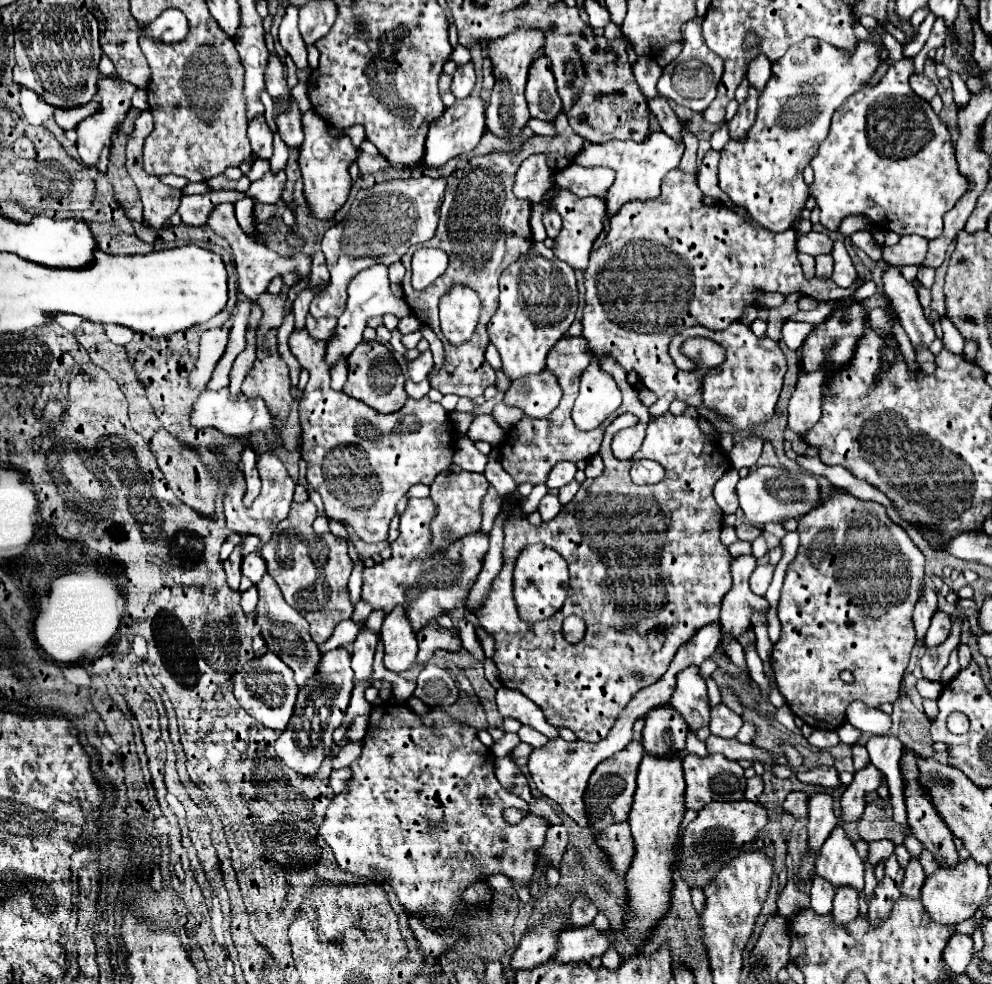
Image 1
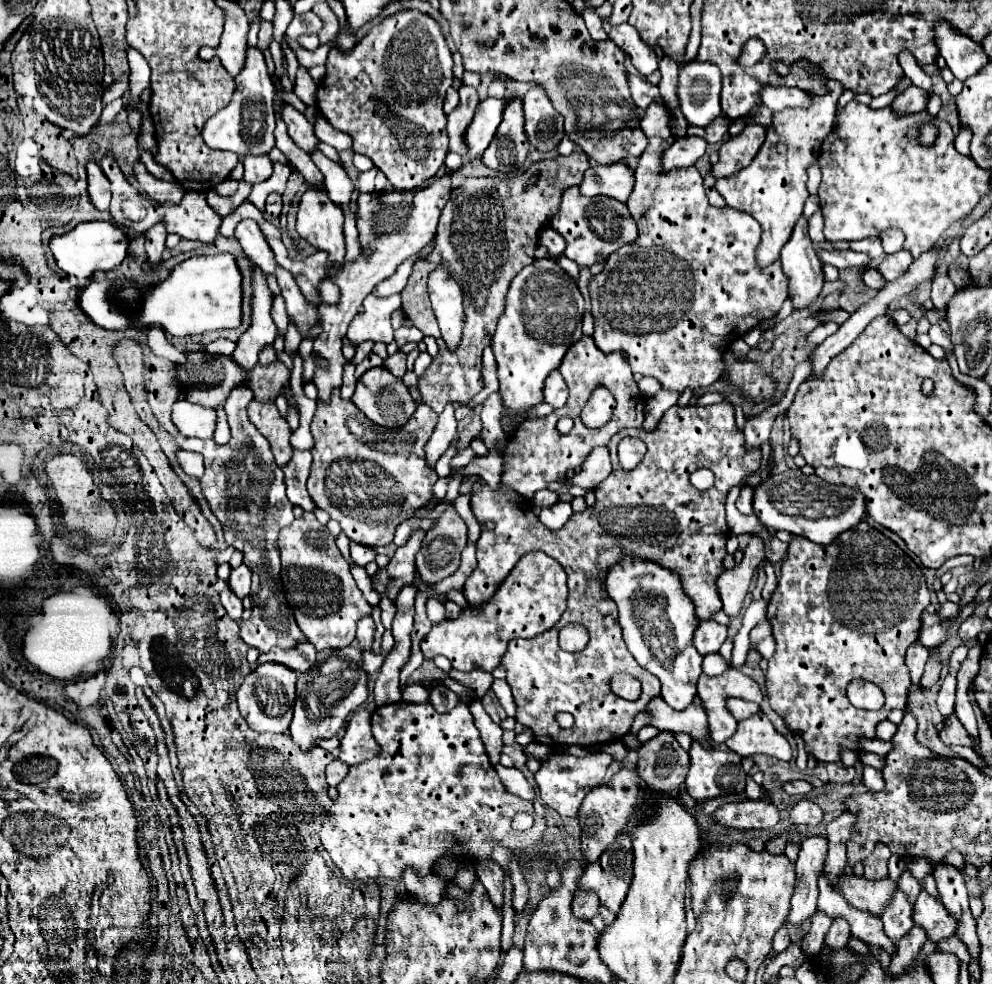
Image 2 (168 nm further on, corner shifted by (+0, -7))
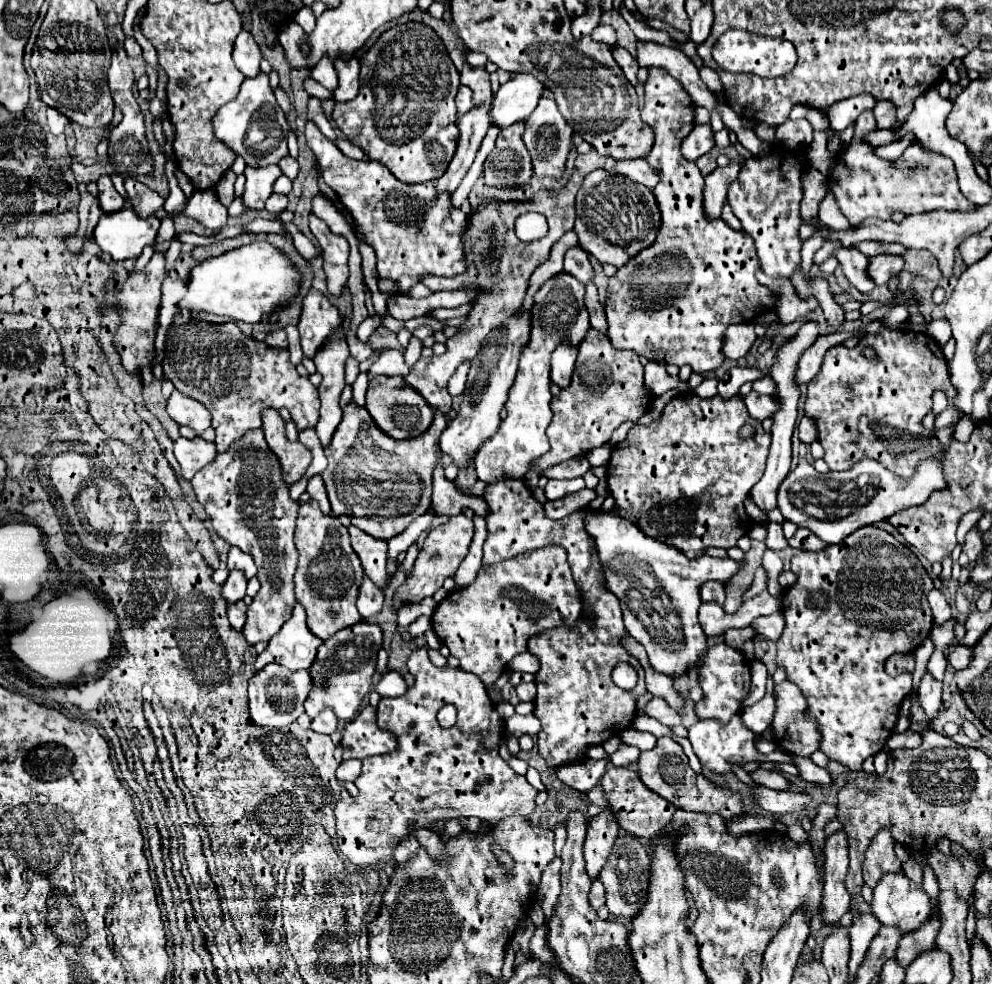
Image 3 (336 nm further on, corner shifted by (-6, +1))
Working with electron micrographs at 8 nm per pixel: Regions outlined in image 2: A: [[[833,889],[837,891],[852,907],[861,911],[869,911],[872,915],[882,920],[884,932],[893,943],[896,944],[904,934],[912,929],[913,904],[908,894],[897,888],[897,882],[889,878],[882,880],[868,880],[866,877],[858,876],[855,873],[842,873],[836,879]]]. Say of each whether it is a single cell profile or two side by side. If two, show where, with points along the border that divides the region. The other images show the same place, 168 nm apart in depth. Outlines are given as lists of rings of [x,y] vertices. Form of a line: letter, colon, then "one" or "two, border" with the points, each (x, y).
A: two, border (897, 888), (892, 892), (879, 917)

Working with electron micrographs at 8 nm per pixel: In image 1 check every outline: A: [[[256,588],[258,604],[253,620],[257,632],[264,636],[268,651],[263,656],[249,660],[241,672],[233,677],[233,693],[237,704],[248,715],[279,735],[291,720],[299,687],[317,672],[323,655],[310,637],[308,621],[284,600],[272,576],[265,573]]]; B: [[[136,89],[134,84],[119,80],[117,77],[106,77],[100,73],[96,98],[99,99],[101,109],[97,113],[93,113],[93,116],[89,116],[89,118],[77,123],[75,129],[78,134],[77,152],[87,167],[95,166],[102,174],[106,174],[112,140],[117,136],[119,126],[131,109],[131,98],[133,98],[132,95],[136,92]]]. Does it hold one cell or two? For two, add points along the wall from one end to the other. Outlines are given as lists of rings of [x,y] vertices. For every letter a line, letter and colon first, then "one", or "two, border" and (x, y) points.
A: two, border (268, 651), (272, 651), (293, 672), (293, 679), (299, 686)
B: one

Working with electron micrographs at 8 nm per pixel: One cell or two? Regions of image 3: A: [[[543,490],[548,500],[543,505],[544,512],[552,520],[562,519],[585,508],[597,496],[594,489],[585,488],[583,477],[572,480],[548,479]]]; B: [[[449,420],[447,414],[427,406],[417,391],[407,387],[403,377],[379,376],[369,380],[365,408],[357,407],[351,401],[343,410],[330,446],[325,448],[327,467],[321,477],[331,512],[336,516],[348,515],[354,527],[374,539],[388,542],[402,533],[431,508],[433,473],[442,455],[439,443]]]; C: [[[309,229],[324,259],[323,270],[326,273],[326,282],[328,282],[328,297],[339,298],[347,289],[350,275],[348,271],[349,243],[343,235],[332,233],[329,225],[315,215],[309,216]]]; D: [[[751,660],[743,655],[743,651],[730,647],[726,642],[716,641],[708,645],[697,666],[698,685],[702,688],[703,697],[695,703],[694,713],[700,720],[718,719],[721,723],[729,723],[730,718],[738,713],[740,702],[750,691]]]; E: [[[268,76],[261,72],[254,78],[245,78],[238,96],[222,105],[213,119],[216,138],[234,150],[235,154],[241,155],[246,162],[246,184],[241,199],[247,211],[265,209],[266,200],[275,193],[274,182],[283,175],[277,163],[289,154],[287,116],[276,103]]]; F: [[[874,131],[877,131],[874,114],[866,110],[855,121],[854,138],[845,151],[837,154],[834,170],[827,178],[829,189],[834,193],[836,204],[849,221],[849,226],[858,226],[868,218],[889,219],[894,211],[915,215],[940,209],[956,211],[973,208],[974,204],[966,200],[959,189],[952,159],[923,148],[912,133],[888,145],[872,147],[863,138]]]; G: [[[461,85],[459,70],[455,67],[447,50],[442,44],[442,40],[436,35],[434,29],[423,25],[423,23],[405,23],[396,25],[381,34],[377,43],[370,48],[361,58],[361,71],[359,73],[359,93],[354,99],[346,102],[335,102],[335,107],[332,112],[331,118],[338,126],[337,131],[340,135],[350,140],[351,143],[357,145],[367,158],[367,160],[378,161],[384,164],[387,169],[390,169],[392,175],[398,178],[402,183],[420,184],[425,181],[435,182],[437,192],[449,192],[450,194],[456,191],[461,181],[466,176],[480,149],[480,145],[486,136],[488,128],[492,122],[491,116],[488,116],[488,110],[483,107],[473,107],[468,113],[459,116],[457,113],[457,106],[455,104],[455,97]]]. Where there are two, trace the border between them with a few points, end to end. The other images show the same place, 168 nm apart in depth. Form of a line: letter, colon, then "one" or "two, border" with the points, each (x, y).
A: two, border (584, 488), (575, 492), (569, 492), (557, 499), (548, 500)
B: two, border (365, 408), (383, 433), (399, 439), (424, 433), (435, 410)
C: one
D: one
E: two, border (276, 164), (259, 167), (247, 166)
F: two, border (918, 144), (912, 144), (894, 161), (879, 157), (873, 152), (873, 147)
G: two, border (459, 116), (456, 122), (458, 129), (457, 147), (447, 168), (434, 181)

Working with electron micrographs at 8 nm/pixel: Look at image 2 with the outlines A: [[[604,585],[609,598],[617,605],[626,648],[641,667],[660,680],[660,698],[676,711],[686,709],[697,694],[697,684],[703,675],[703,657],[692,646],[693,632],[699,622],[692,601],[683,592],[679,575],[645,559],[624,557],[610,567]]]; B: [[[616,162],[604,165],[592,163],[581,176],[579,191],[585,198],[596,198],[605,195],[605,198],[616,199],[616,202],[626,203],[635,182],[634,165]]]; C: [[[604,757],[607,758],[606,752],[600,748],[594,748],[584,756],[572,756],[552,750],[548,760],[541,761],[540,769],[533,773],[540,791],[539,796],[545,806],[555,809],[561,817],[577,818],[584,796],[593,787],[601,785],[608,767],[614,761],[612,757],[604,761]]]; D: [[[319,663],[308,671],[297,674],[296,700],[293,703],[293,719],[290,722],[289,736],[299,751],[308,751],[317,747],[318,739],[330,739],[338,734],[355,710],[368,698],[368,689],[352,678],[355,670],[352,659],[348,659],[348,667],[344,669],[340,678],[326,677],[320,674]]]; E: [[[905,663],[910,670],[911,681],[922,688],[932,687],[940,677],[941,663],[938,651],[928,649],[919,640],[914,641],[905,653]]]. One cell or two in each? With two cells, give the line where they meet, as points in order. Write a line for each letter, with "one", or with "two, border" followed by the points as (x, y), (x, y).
A: one
B: one
C: one
D: one
E: two, border (931, 650), (919, 678), (919, 683)

